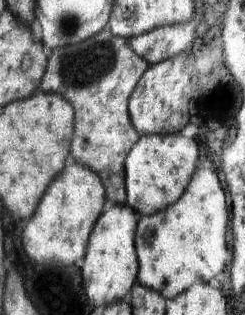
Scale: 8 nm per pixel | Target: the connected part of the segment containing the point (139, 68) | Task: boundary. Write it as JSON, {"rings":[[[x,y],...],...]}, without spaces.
{"rings":[[[105,28],[97,35],[71,45],[71,47],[55,48],[48,58],[45,73],[40,81],[41,91],[54,92],[63,96],[73,106],[75,117],[70,153],[73,154],[75,161],[93,170],[99,176],[106,197],[119,205],[125,205],[127,201],[124,161],[129,150],[141,136],[131,123],[128,101],[137,82],[149,66],[145,58],[139,57],[130,48],[128,39],[114,36],[109,28]]]}

